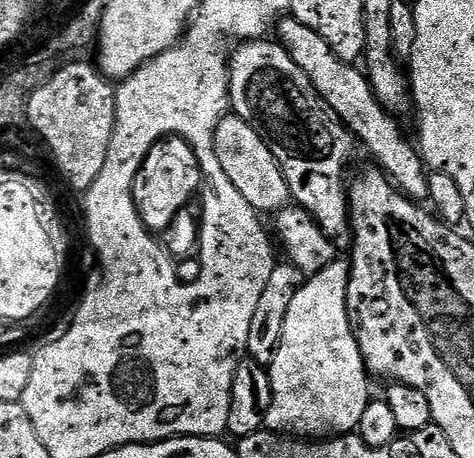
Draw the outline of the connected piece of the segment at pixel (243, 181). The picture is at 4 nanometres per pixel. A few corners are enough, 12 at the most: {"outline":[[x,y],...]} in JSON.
{"outline":[[247,120],[215,131],[221,170],[256,212],[292,203],[277,158]]}

